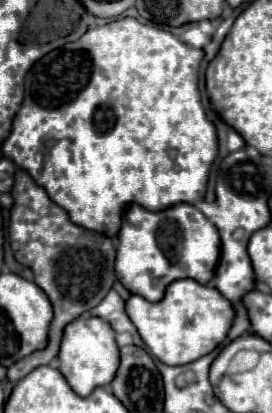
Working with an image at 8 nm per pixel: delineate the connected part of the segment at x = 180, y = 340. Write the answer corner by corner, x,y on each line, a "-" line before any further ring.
193,279
173,281
165,297
157,303
131,295
127,299
127,313
151,355
165,365
185,365
211,353
225,341
235,319
233,305
215,287
201,285

